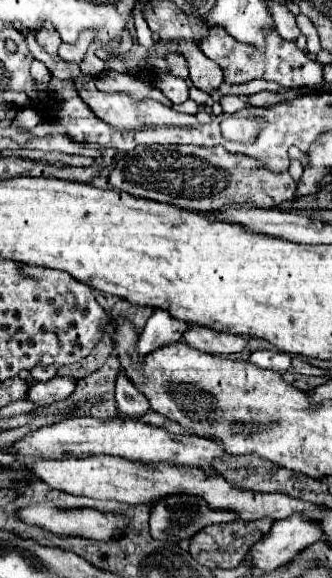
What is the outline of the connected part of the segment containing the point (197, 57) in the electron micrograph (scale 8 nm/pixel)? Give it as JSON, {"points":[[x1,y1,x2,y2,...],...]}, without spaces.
{"points":[[162,40,156,42,156,48,160,54,168,54,174,50,184,54,184,58,188,60,188,66,190,66,190,80,194,82,194,86,202,92,208,92,215,102,220,101,222,96,217,90,224,74,214,60,210,60,202,54,200,48,194,48,192,44,186,44,186,42,172,44,172,42,162,42]]}

